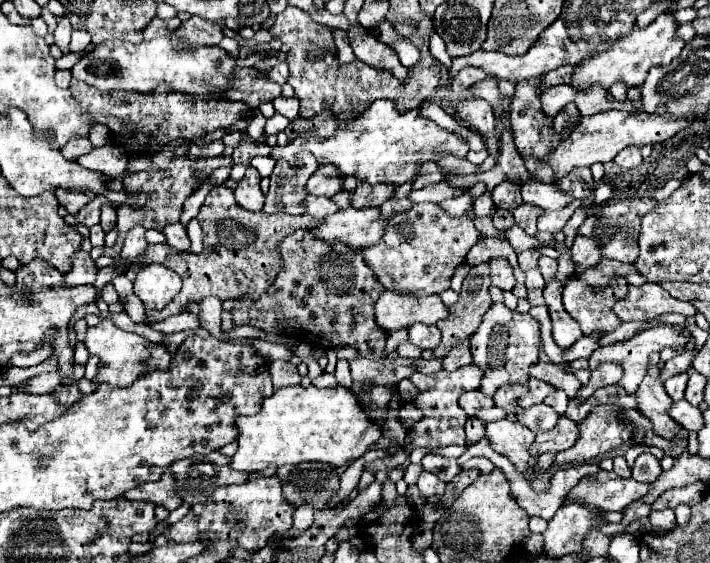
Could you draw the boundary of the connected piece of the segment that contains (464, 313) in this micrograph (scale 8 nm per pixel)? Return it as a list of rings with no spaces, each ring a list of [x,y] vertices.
[[[472,266],[470,272],[466,274],[466,278],[470,278],[470,280],[464,280],[464,284],[462,284],[464,288],[460,290],[458,302],[454,306],[450,306],[450,316],[446,320],[442,320],[440,324],[436,324],[442,332],[442,342],[434,350],[436,358],[444,358],[454,348],[456,342],[470,338],[478,330],[488,308],[492,306],[492,298],[488,292],[492,286],[492,278],[490,278],[490,272],[486,270],[486,266]]]

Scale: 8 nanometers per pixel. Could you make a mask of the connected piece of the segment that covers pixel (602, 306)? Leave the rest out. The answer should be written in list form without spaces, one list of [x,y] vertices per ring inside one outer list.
[[[570,278],[564,286],[564,292],[562,292],[562,302],[564,302],[564,308],[566,312],[580,324],[582,332],[584,334],[592,334],[596,330],[600,332],[612,332],[614,328],[620,326],[620,320],[616,318],[616,314],[612,312],[612,304],[616,304],[618,300],[622,300],[628,292],[628,282],[624,278],[616,278],[612,280],[610,284],[606,284],[602,290],[594,290],[588,282],[582,282],[578,278]]]

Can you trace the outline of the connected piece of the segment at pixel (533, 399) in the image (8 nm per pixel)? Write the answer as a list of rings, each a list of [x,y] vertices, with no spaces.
[[[528,380],[528,394],[524,396],[524,398],[520,398],[518,400],[518,404],[522,406],[522,408],[530,408],[530,406],[534,406],[534,404],[540,404],[540,402],[544,402],[544,398],[548,396],[548,394],[552,394],[554,392],[554,388],[550,386],[550,384],[544,384],[542,380]]]

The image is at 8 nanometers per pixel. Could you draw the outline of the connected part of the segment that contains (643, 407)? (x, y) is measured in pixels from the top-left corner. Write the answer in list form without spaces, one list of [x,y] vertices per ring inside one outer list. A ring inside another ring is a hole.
[[[648,366],[648,374],[644,376],[636,398],[638,398],[638,410],[652,420],[654,434],[672,440],[682,432],[680,424],[674,424],[668,410],[672,408],[672,398],[664,392],[664,386],[658,378],[660,370],[658,366]]]

